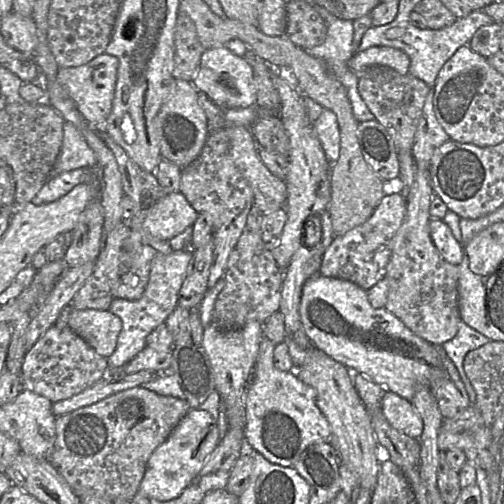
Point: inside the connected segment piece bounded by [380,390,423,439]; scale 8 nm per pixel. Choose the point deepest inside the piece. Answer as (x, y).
(399, 412)

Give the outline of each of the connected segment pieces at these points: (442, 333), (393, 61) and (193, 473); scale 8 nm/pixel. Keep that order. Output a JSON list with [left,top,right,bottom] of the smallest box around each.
[[384,171,462,345],[347,47,410,75],[139,409,220,501]]

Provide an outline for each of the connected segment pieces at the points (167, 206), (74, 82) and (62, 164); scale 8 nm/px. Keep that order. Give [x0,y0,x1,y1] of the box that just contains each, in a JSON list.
[[141,192,198,241],[56,53,118,127],[53,122,97,176]]

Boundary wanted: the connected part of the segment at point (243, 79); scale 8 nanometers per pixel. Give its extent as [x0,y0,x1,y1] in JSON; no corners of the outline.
[191,46,257,109]

